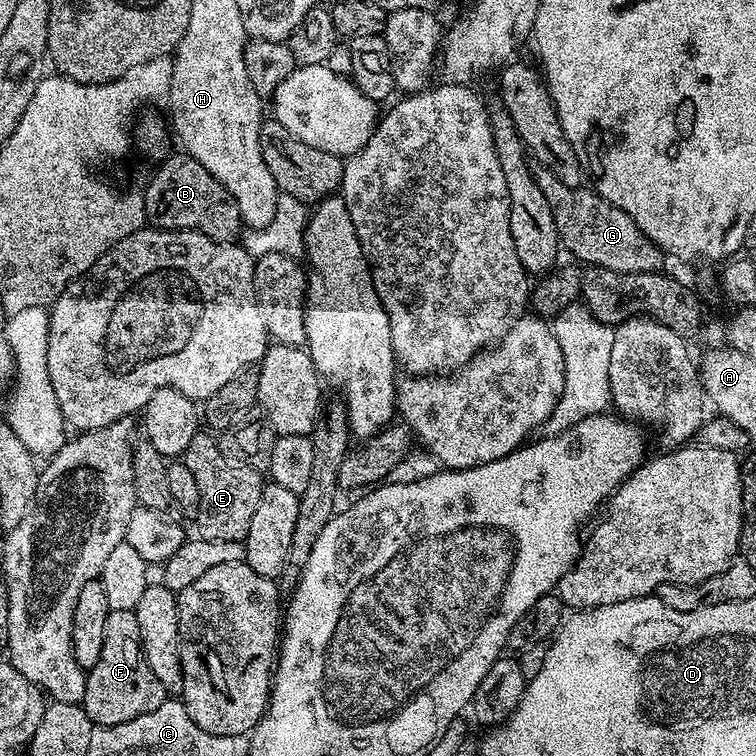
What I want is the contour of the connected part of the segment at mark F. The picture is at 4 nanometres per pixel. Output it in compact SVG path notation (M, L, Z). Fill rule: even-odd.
M109 611L102 637L102 654L98 657L98 662L87 669L84 677L82 707L86 714L92 719L93 725L114 726L158 710L164 699L166 693L162 682L154 678L154 670L150 670L144 657L135 611Z

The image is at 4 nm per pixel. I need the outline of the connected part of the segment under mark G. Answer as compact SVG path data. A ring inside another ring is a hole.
M537 167L535 173L538 186L542 186L542 194L546 194L546 202L550 202L556 235L560 237L563 247L568 247L577 256L577 261L585 260L588 264L596 264L592 266L624 272L627 276L635 276L638 272L665 272L683 284L693 283L691 270L679 264L684 262L675 255L666 255L665 249L659 248L640 229L635 218L626 214L626 210L614 206L591 187L571 188L566 186L566 182L558 182L558 174L550 174L550 170Z

